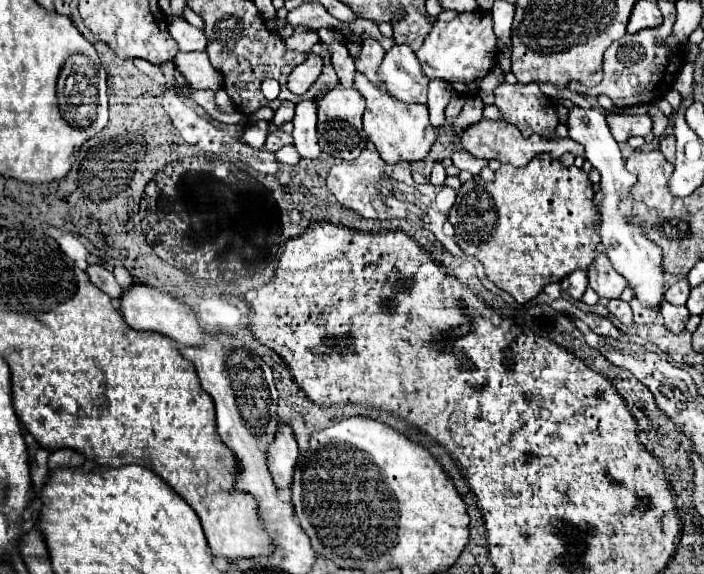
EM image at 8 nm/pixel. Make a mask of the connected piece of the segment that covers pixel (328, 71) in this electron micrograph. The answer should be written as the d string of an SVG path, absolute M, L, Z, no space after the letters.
M323 49L323 73L319 75L319 79L311 85L311 89L307 91L307 95L305 97L309 97L309 99L315 99L317 97L317 93L319 93L319 89L325 85L325 83L337 83L337 75L335 75L335 71L333 71L333 65L331 65L331 61L329 61L329 53Z

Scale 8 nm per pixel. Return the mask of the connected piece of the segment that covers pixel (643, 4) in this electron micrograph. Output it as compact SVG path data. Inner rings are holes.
M639 1L631 13L627 33L637 33L641 29L659 27L663 23L663 15L655 1Z

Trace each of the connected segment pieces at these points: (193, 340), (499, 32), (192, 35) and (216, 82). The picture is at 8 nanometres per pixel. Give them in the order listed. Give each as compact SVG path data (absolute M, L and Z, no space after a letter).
M135 283L129 291L123 293L119 305L121 305L121 313L123 313L125 321L129 323L129 327L133 327L137 331L161 333L161 335L173 339L175 343L181 343L181 345L187 345L187 347L205 345L205 333L203 333L201 325L197 323L191 307L181 303L181 301L177 301L169 293L163 293L163 291L157 291L153 287Z
M495 1L493 9L491 9L491 17L493 17L493 29L495 35L509 47L511 43L511 23L513 23L513 15L515 15L515 5L509 1Z
M171 17L169 33L177 41L179 51L205 51L205 47L207 47L207 39L205 39L203 31L189 25L185 19Z
M177 53L173 63L191 89L223 89L223 75L209 63L207 53Z

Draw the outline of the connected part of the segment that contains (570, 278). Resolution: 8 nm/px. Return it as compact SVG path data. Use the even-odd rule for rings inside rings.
M573 271L571 275L567 275L563 281L561 281L561 289L571 297L571 299L581 299L585 289L587 289L587 275L585 271Z

